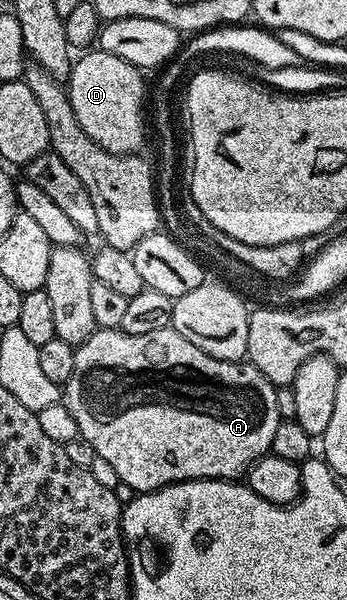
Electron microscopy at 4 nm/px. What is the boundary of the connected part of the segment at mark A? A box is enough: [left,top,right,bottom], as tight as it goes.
[65,329,281,492]

